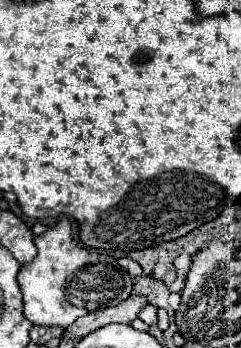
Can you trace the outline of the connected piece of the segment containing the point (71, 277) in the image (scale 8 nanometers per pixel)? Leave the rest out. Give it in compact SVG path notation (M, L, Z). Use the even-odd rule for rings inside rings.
M68 220L58 222L48 232L34 238L38 256L34 262L24 264L18 282L24 294L24 316L38 326L68 328L76 318L86 316L106 306L116 306L132 292L130 274L118 266L116 258L100 254L90 248L82 248L72 238L72 226Z

